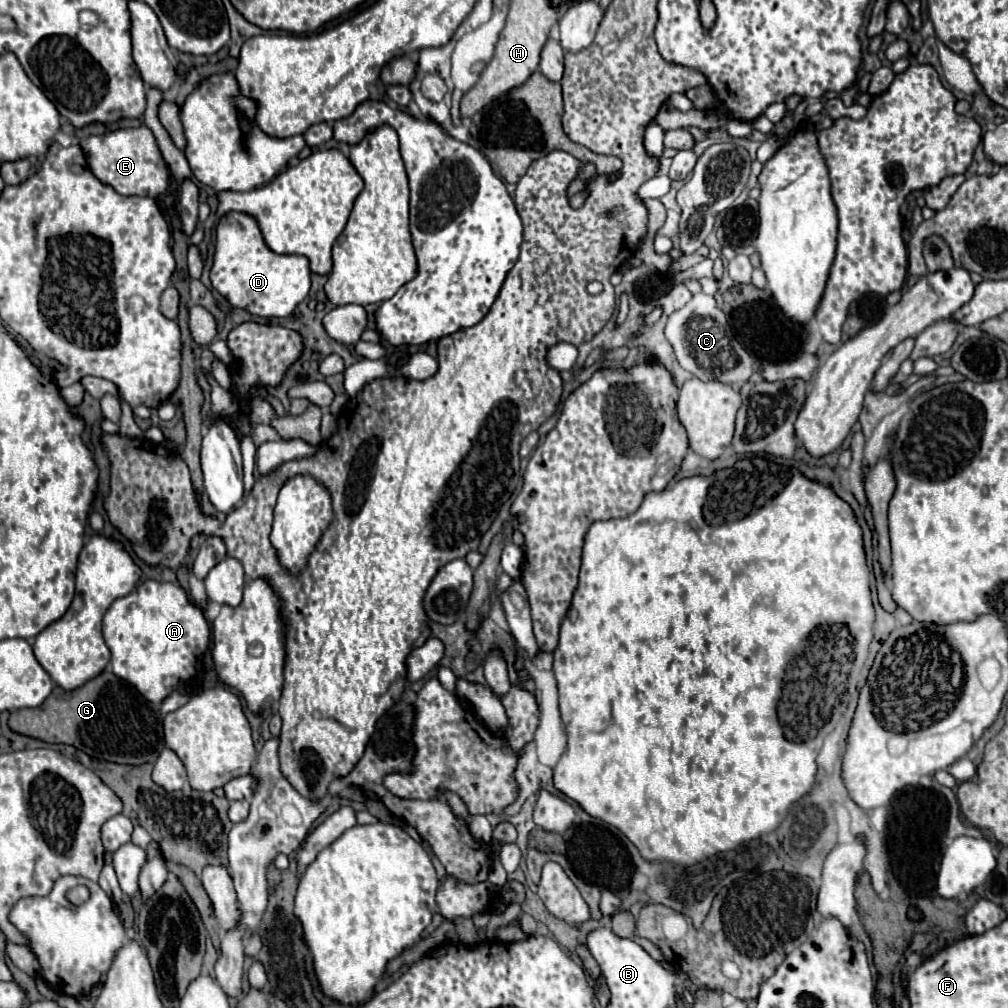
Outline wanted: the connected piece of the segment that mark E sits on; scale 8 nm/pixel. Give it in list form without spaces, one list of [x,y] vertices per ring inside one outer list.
[[[141,125],[137,129],[119,129],[107,135],[93,135],[81,141],[87,155],[89,169],[107,185],[111,185],[119,195],[145,195],[157,197],[167,191],[167,165],[155,143],[153,133]]]

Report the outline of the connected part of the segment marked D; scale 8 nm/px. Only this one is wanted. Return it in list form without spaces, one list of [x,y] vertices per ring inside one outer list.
[[[229,211],[219,219],[215,229],[217,243],[211,267],[211,285],[233,307],[245,309],[251,315],[273,319],[287,317],[307,297],[311,287],[309,261],[303,255],[279,255],[271,251],[259,231],[255,217],[239,211]]]

